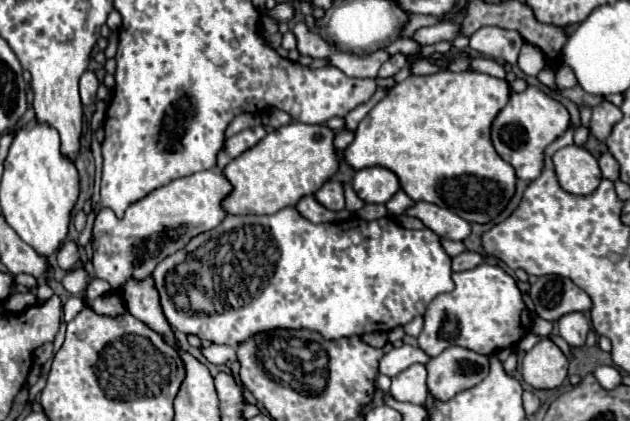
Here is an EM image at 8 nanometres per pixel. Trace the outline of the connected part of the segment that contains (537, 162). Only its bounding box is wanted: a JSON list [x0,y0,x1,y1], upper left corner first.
[492,86,570,182]

